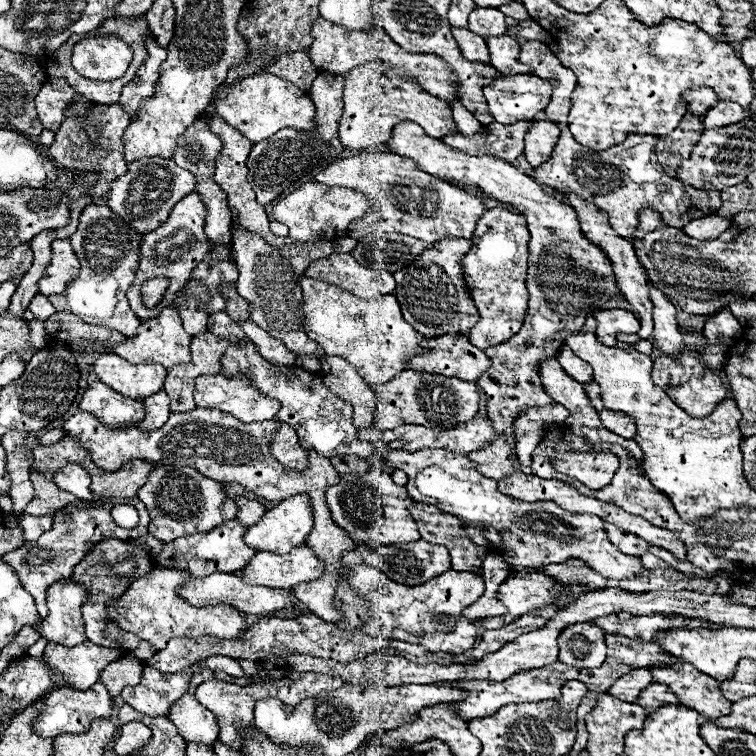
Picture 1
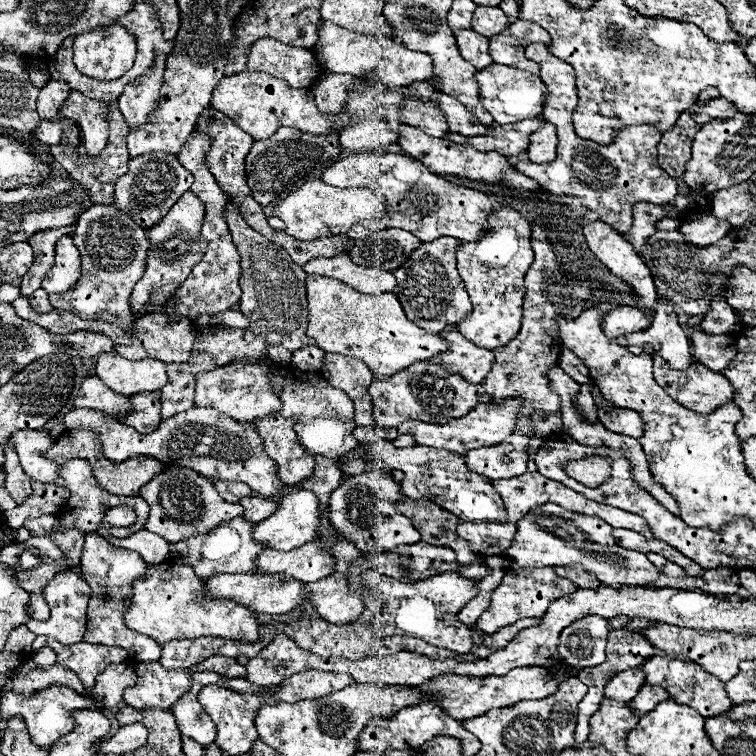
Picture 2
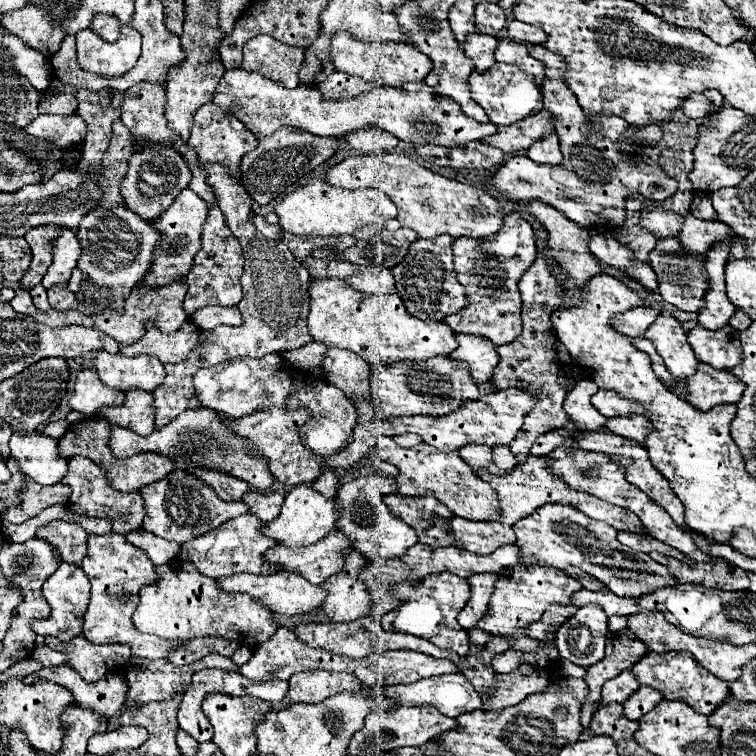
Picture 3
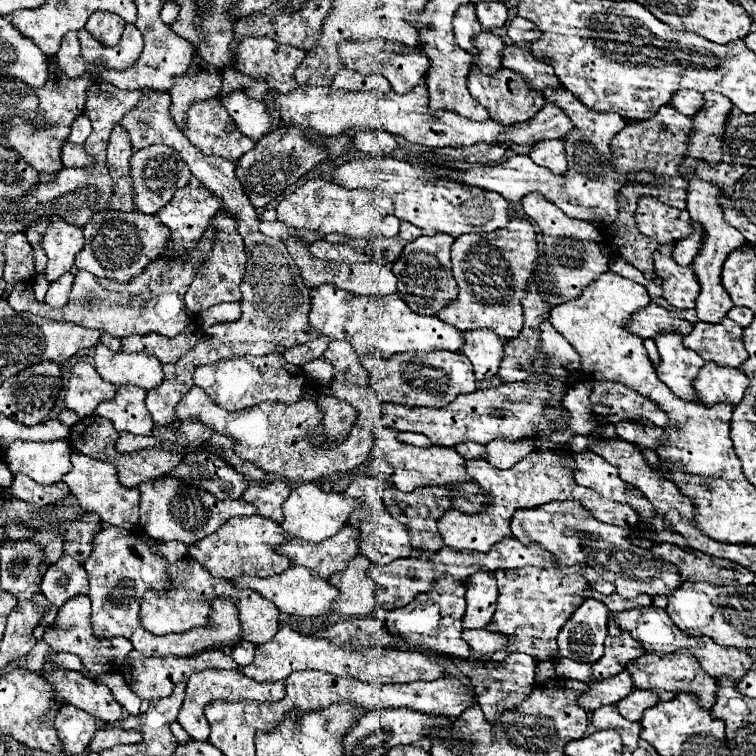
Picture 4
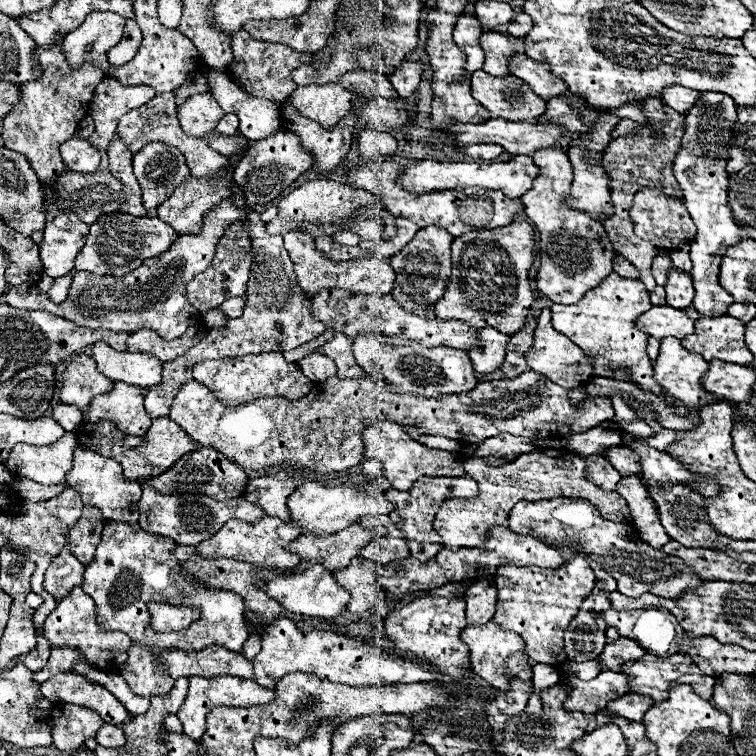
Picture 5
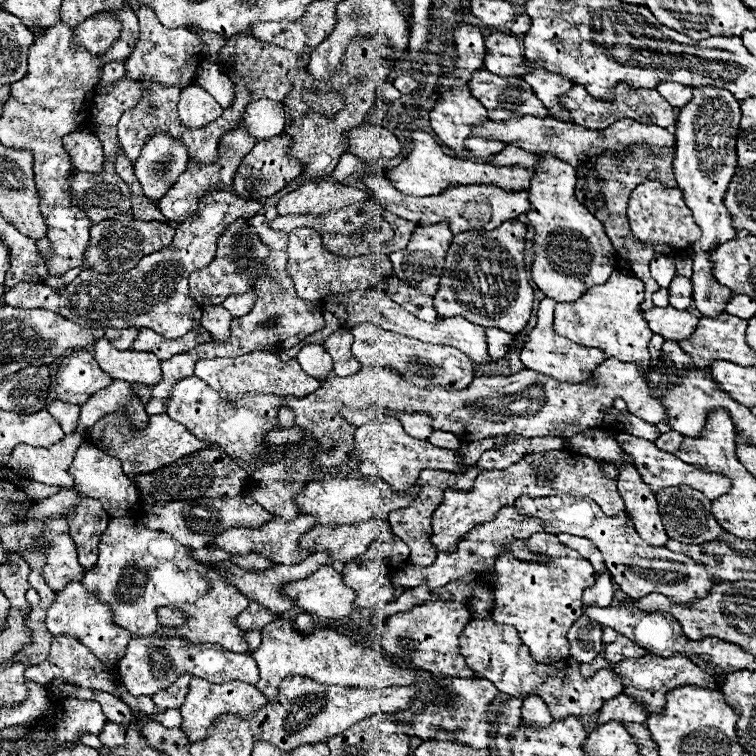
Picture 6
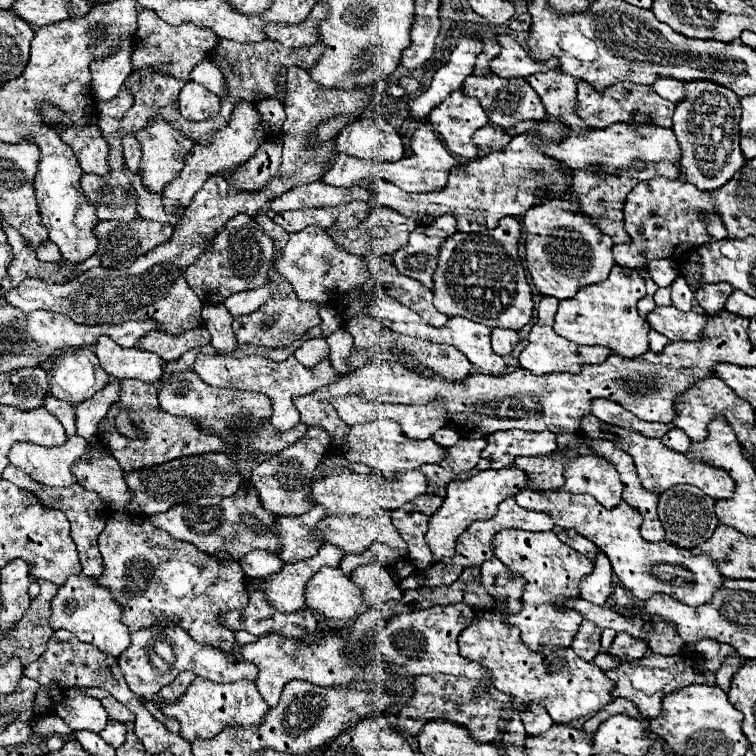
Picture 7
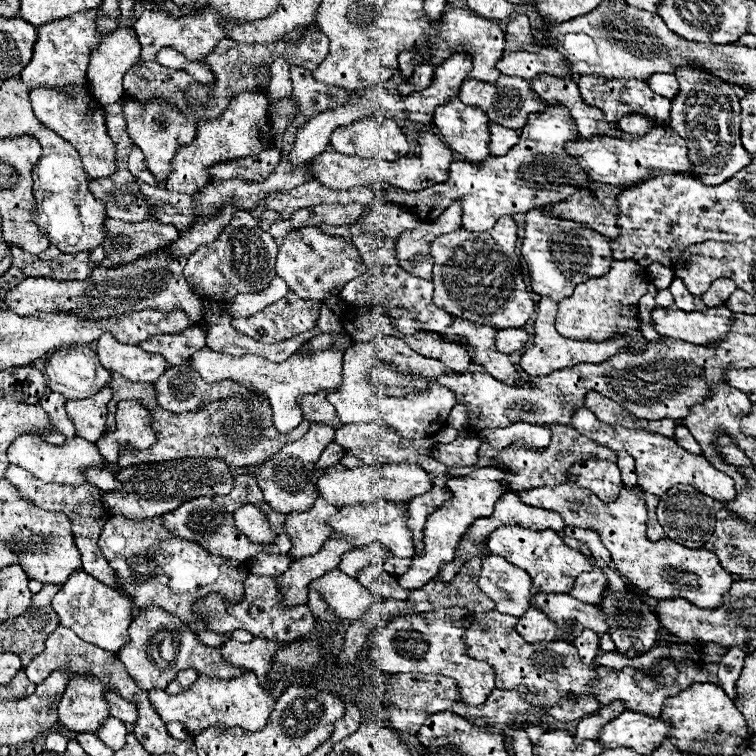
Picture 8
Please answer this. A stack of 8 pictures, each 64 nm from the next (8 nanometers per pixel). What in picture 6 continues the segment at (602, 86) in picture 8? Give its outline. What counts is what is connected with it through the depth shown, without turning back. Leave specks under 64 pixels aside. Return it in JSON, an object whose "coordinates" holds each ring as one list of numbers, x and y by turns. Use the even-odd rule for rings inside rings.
{"coordinates":[[574,86,570,90,570,94,564,96,562,104,572,112,572,120,576,124,582,124,588,130,604,130,620,118,634,118,644,124,656,124,656,126,666,126,666,128,672,128,676,124,674,108,664,98,660,98,660,94,656,94,656,90,648,90,648,88,628,86,628,90,614,90,610,100,598,100,598,98,590,96,584,86]]}

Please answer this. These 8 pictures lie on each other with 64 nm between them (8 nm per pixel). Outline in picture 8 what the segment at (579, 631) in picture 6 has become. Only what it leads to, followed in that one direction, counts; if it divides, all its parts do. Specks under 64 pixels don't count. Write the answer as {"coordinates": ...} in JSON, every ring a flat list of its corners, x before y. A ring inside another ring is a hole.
{"coordinates":[[582,630,582,634,574,640,574,646,578,648,578,656,584,664,592,664,594,658,598,656,598,650,600,650,598,640,600,640,598,634,592,630]]}

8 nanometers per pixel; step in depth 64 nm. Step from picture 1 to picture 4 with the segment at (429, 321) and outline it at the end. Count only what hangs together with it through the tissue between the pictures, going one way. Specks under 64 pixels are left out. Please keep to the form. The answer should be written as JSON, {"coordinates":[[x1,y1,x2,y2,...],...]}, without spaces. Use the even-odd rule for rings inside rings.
{"coordinates":[[434,234,434,236,420,236,414,242,410,242,400,258,392,264,392,272,398,278,398,292,402,300,410,306,410,310,424,314,424,316,436,316,436,310,444,308,452,298,456,298,456,282,452,278,452,266,450,266,450,246,454,238,448,234]]}

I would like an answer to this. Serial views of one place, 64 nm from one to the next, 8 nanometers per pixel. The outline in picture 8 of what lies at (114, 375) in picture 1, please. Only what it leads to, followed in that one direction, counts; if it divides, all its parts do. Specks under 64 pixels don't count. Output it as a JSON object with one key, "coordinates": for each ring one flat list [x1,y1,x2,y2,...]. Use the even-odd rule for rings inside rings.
{"coordinates":[[104,332,96,350,104,368,126,376,132,382,156,382,166,372,166,360,160,354,144,352,136,344,122,344]]}

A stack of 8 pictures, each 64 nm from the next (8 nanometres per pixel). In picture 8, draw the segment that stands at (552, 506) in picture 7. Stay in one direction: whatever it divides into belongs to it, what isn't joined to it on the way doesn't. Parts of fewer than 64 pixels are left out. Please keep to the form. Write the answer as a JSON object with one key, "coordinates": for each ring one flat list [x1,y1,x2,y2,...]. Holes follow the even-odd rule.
{"coordinates":[[564,482,558,486,530,488,518,496,530,506,560,512,566,526,584,526,596,530,602,536,604,546,610,550,616,568,622,572,622,576,628,578,628,584,652,598,686,598,694,606,716,608,720,606,726,590,730,590,730,586,734,584,734,576,720,566,714,552,702,548,686,548,668,538,650,542,646,538,646,502,640,490,624,488,616,500,602,502,590,490,578,488,572,482]]}

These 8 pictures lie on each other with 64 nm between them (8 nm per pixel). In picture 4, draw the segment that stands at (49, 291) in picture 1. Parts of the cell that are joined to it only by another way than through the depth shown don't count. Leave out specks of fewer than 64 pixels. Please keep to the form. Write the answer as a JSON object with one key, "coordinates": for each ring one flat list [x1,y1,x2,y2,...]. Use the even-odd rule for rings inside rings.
{"coordinates":[[58,216,48,218,48,228,42,238,42,250,48,258,46,276,50,282,70,272,76,254,84,248,84,228,70,224]]}

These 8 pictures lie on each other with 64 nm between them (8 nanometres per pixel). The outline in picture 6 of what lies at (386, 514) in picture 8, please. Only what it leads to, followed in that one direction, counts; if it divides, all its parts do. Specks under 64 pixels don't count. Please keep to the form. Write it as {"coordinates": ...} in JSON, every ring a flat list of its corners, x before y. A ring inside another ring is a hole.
{"coordinates":[[366,520,354,524,336,524,336,526,314,526,302,540,300,546,312,552,328,550,332,554,332,566,342,566,344,562,364,554,374,540,394,542,388,520]]}

